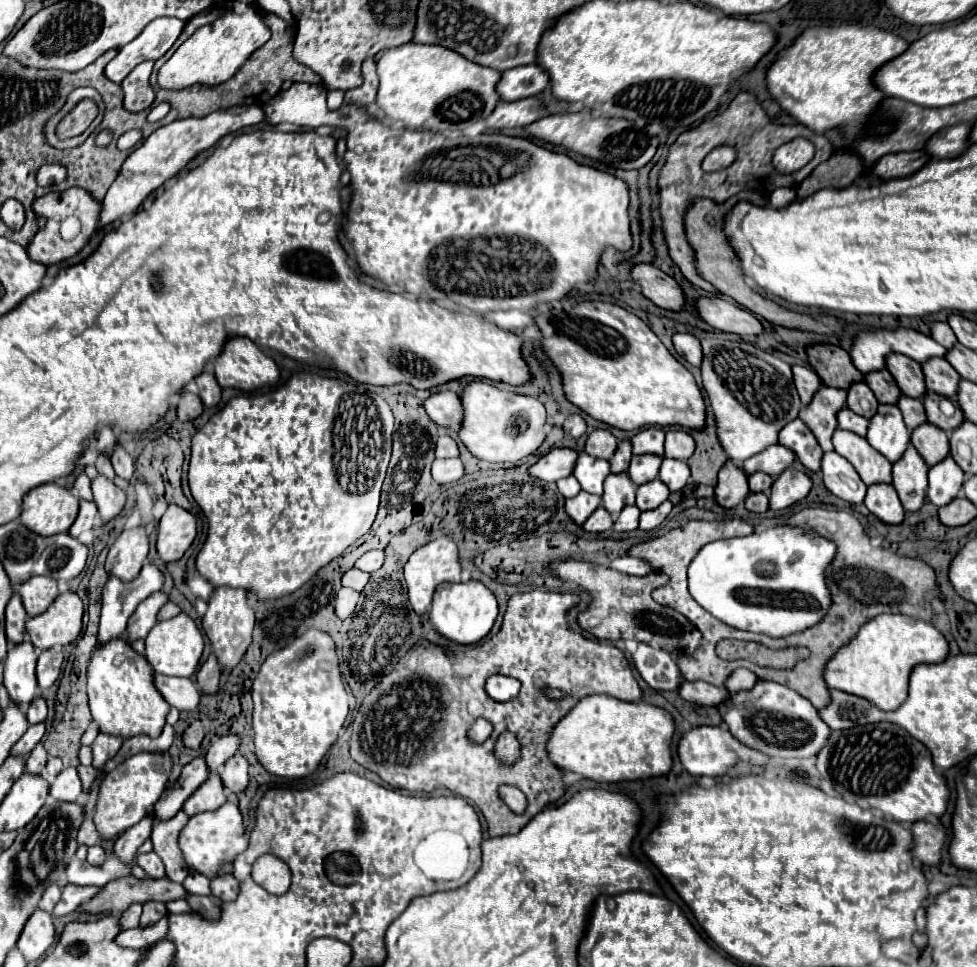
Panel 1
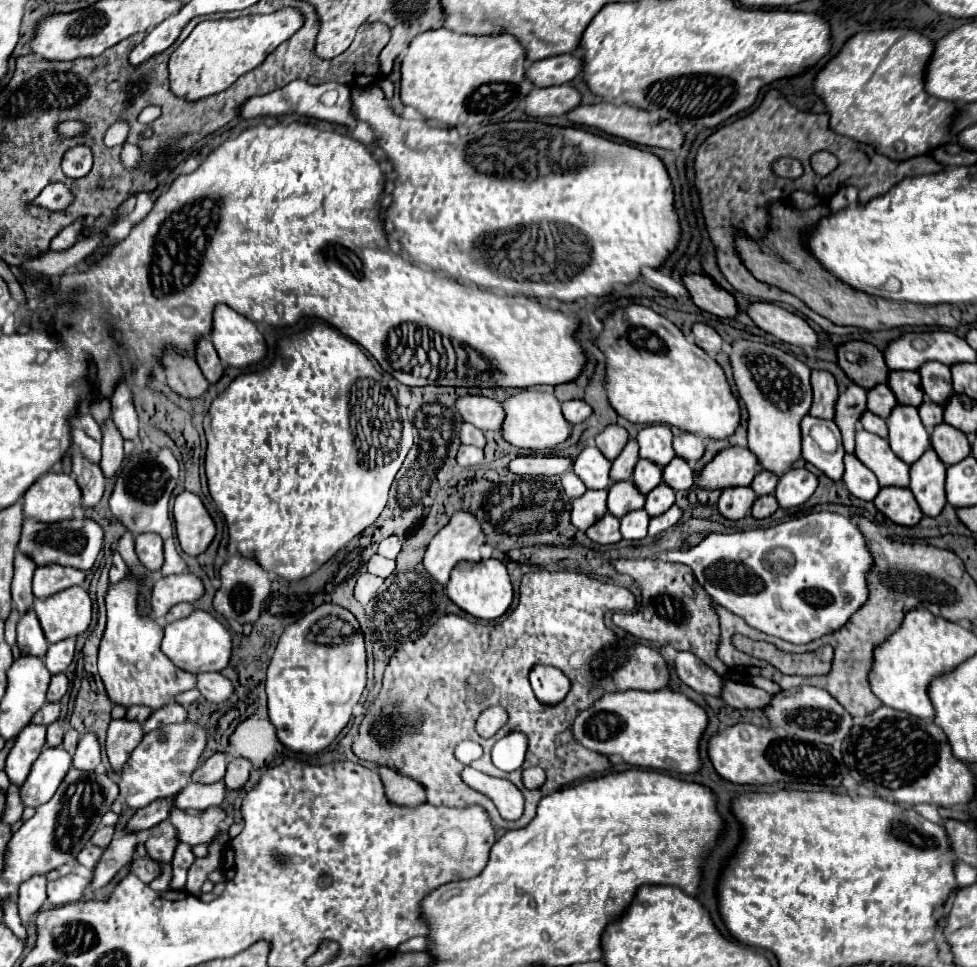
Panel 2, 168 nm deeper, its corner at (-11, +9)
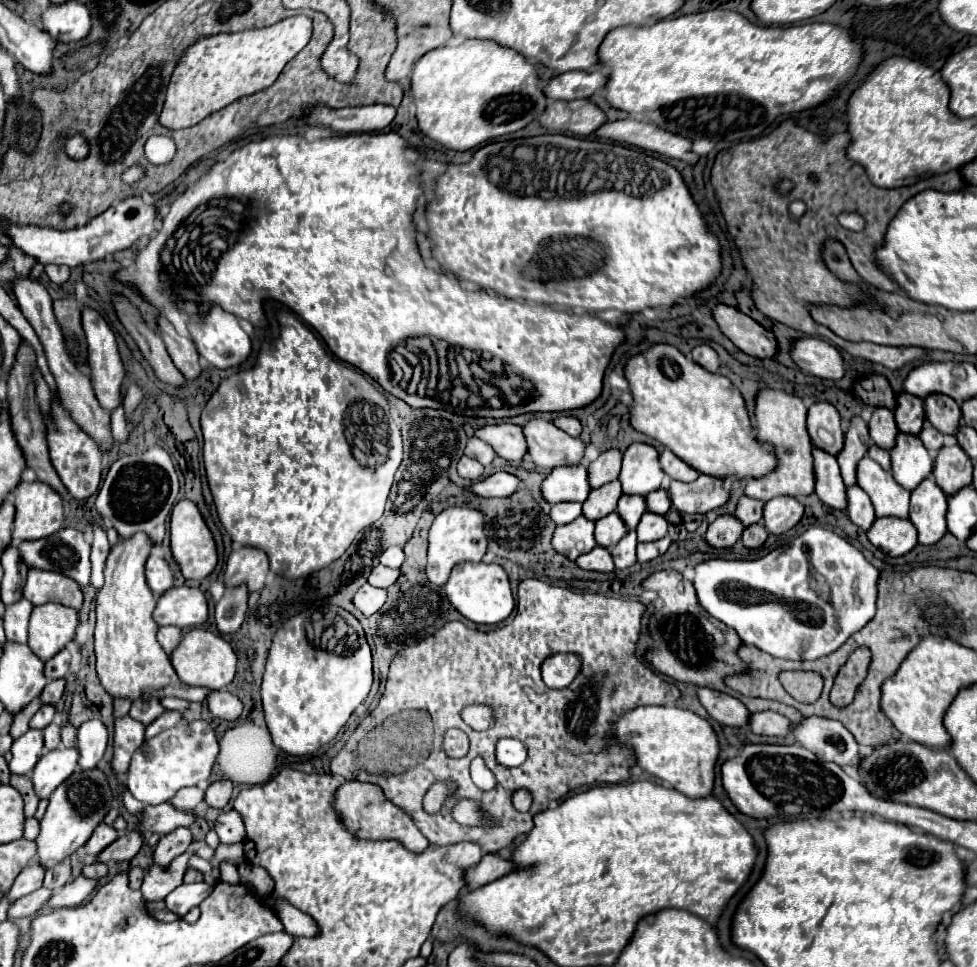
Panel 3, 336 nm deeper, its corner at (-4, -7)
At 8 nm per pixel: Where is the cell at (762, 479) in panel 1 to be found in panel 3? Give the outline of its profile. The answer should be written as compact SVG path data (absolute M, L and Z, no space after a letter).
M743 496L737 504L737 510L735 510L735 516L745 524L755 524L755 522L761 522L761 516L763 516L763 502L761 500L755 500L755 498L749 498L749 496Z

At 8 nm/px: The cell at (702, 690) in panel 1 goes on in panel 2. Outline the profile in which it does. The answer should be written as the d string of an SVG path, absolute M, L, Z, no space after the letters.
M726 680L726 688L722 690L722 700L732 708L766 708L766 702L772 700L772 696L752 684L740 684L734 680Z

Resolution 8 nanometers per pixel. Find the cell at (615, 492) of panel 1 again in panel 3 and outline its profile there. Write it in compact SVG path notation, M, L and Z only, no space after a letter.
M611 512L595 522L595 540L599 546L609 548L617 544L625 534L627 534L627 524L621 520L617 512Z

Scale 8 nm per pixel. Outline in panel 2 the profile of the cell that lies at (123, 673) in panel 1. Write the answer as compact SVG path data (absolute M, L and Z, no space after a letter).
M128 572L128 576L118 584L108 584L106 590L108 622L100 642L98 670L112 702L124 706L146 704L150 708L162 708L176 694L196 686L194 674L176 668L170 662L170 658L160 652L162 628L150 616L140 614L138 598L140 598L140 584L132 576L132 572Z

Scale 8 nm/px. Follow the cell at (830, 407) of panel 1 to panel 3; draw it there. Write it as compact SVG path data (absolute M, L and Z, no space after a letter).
M861 416L851 418L847 430L845 430L845 444L841 452L837 454L839 466L841 466L841 476L847 486L855 484L855 464L867 454L867 448L871 444L867 422Z

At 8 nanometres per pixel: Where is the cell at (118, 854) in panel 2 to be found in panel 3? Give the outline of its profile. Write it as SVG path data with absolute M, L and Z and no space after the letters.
M79 876L79 878L75 878L73 884L67 884L61 890L55 892L55 896L51 898L49 908L71 908L71 906L79 906L79 904L83 904L83 902L89 900L89 896L97 890L97 886L99 886L99 880Z

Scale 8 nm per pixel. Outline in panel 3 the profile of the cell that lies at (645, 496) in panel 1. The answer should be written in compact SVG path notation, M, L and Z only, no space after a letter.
M645 512L637 524L639 542L653 542L667 534L667 520L655 512Z

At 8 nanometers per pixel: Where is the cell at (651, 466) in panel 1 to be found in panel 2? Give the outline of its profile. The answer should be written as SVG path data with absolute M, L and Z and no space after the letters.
M638 460L632 482L646 496L650 490L654 490L662 482L662 470L650 460Z

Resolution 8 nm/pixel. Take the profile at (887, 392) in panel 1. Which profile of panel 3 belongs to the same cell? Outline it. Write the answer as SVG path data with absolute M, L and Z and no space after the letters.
M907 392L897 394L897 408L895 408L895 422L901 432L919 434L923 426L923 400L919 396L911 396Z

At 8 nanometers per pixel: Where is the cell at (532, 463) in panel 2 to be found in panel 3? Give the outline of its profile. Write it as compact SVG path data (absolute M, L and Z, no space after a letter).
M495 472L489 478L485 478L483 482L477 482L469 488L471 488L471 492L475 492L477 496L483 496L483 498L493 498L493 496L503 498L503 496L511 496L521 486L523 486L523 482L515 474Z

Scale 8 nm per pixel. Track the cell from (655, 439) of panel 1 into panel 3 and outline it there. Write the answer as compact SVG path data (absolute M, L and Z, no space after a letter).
M635 442L623 452L619 480L625 494L647 496L665 482L665 472L659 466L659 452L651 444Z

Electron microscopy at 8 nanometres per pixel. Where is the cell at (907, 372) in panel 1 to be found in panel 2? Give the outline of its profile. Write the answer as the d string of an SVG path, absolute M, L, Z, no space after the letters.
M928 362L926 366L920 368L920 376L922 376L922 388L924 394L936 402L936 404L944 404L950 394L952 394L952 374L950 368L938 362Z

